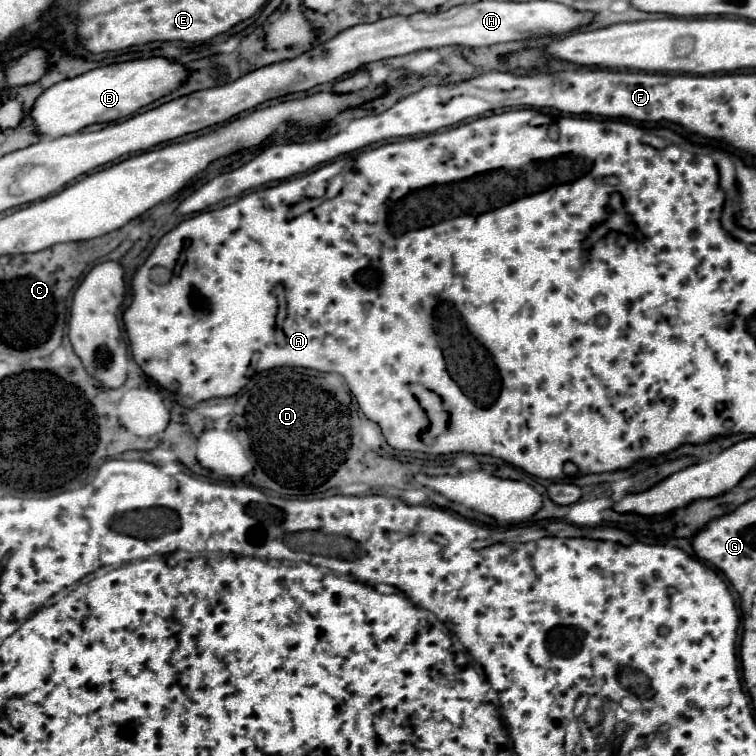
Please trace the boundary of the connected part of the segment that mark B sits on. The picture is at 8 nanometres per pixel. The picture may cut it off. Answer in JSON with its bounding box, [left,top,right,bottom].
[31,57,189,139]

